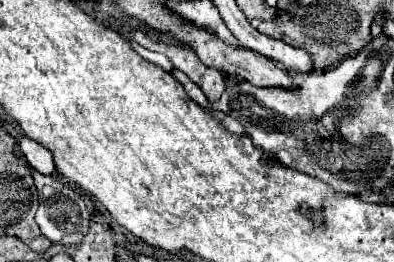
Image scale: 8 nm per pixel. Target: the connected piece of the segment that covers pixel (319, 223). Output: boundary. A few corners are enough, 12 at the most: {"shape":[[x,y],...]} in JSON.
{"shape":[[301,205],[301,215],[315,227],[325,227],[325,215],[309,205]]}

